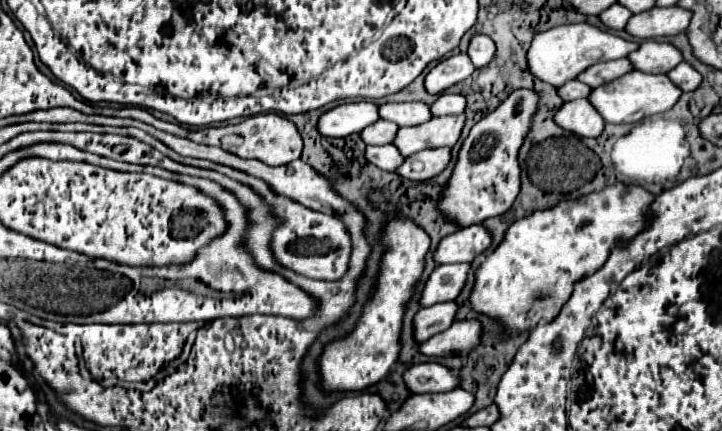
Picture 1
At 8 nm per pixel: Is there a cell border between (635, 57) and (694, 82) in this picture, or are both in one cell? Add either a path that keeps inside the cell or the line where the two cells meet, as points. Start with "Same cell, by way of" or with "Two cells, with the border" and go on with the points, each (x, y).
Two cells, with the border (666, 75), (670, 70), (672, 70), (674, 66), (677, 66), (678, 64), (680, 64), (680, 62), (683, 61)

